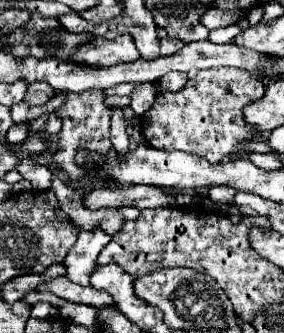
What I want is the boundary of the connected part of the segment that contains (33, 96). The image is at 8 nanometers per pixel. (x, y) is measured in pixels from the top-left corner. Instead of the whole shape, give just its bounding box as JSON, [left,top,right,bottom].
[23,82,55,106]

